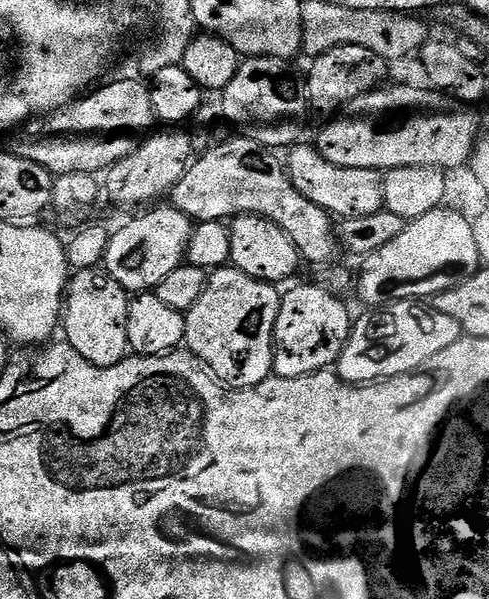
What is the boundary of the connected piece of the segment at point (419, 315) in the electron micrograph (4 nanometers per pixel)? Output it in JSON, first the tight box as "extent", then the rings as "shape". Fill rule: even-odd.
{"extent":[334,299,462,383],"shape":[[[398,299],[379,309],[369,310],[355,320],[352,332],[342,349],[334,370],[345,383],[378,383],[381,379],[398,377],[420,370],[430,357],[442,353],[462,337],[458,321],[438,313],[431,305],[410,299]]]}

